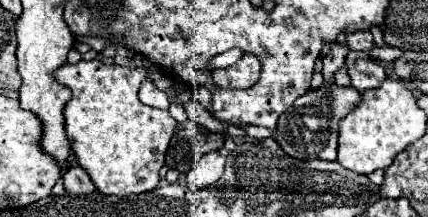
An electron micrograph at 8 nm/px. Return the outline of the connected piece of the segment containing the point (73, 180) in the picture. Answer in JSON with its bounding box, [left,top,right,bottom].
[62,165,96,195]

